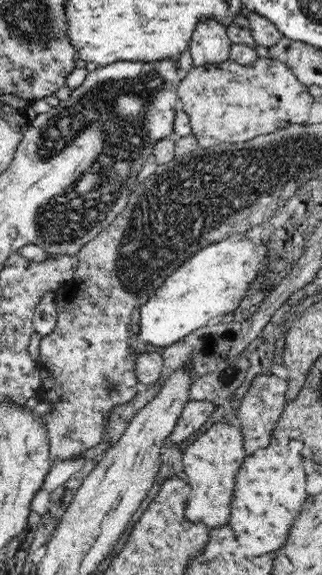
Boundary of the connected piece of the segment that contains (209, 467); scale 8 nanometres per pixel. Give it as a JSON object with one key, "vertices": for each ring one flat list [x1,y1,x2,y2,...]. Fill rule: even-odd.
{"vertices":[[218,421,190,444,185,447,181,459,184,475,189,478,190,484,190,496,185,504,185,515,191,522,202,522,206,526,228,526,236,474,247,456,244,452,242,431,234,425]]}

